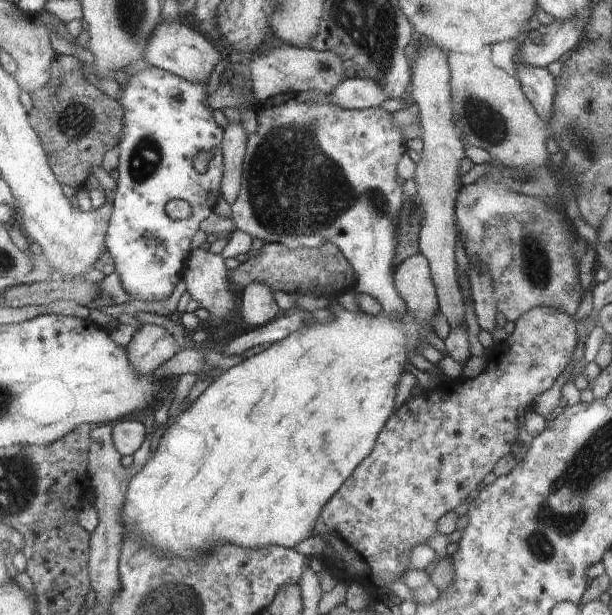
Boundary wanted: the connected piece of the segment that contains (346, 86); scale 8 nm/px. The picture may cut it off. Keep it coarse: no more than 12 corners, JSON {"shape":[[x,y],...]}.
{"shape":[[346,78],[329,97],[349,110],[376,108],[387,93],[375,82]]}

